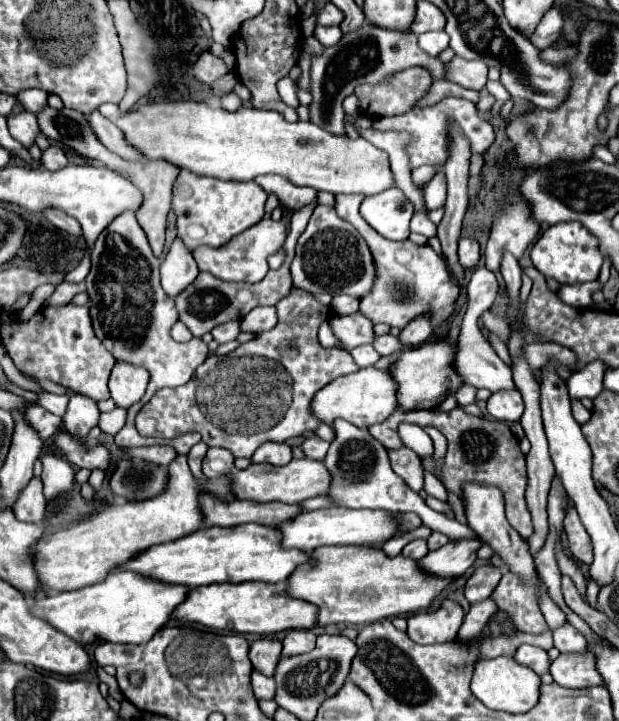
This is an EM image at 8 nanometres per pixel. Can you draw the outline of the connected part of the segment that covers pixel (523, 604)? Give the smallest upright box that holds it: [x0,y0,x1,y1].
[492,573,548,633]

